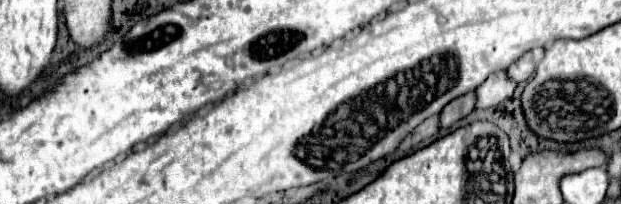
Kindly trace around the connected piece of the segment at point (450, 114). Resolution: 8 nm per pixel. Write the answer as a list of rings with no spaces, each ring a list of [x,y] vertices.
[[[475,92],[473,94],[465,94],[463,98],[455,98],[453,102],[449,102],[449,106],[445,106],[445,110],[441,110],[439,116],[439,128],[451,128],[455,122],[463,120],[467,114],[473,112],[475,106]]]

